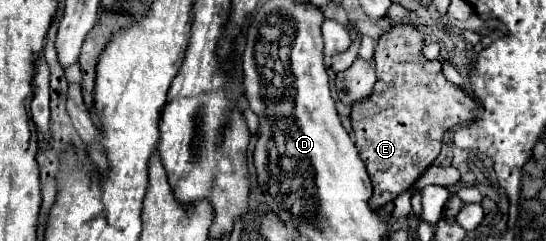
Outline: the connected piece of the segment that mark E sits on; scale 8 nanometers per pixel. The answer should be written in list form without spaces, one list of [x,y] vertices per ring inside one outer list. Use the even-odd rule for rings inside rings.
[[[394,25],[376,45],[374,67],[378,79],[370,99],[352,105],[352,131],[360,159],[374,185],[370,209],[376,211],[418,181],[438,157],[442,137],[450,127],[466,125],[478,115],[478,103],[450,83],[442,73],[442,63],[428,61],[422,55],[422,47],[422,33],[410,25]]]

